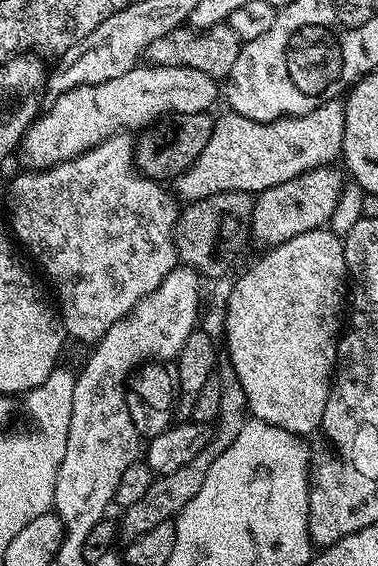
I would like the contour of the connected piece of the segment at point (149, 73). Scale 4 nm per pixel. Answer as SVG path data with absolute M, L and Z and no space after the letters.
M139 64L134 66L124 76L116 80L108 80L104 84L92 86L77 86L64 94L59 94L53 99L54 103L47 105L35 118L34 123L26 129L26 134L20 143L20 154L27 162L31 171L49 170L52 166L58 166L61 162L72 160L80 156L84 151L91 150L113 134L129 131L129 126L149 127L161 114L173 116L175 114L205 114L220 98L219 83L206 72L200 72L198 68L186 66L170 67L151 64Z

